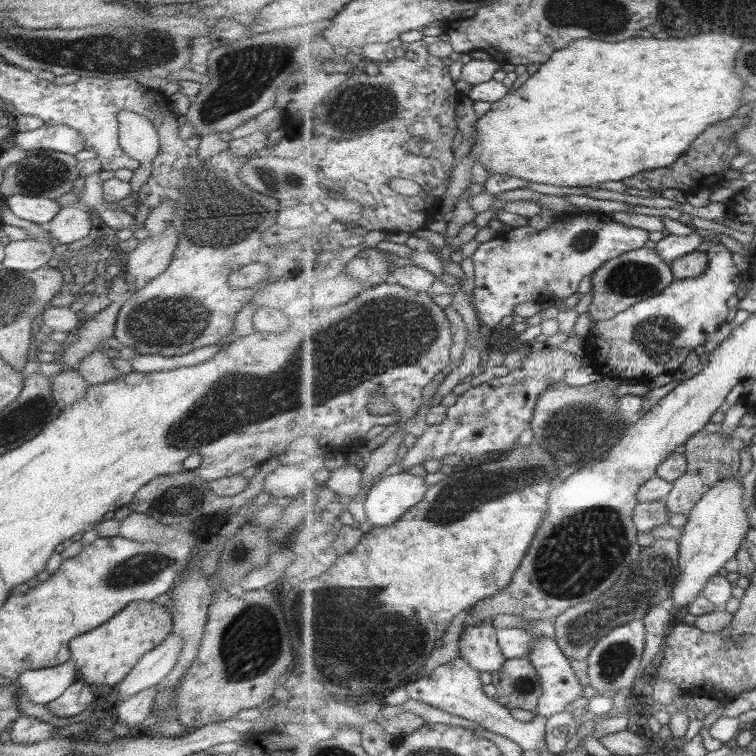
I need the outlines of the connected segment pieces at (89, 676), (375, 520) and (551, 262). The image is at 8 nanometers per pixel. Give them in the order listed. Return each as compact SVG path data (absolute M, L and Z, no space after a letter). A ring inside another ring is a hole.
M135 600L96 630L84 636L76 636L69 643L69 650L81 681L97 688L111 687L122 683L140 658L152 648L162 644L171 633L173 633L173 617L167 605Z
M407 471L382 478L367 494L365 504L369 521L372 522L375 527L396 524L402 520L403 516L406 515L411 508L414 508L426 498L427 492L431 490L431 487L432 486L426 482L425 477L409 474Z
M578 213L578 218L570 218L567 220L564 217L564 222L562 224L558 224L556 228L550 228L545 230L536 230L536 228L531 228L530 226L526 226L524 228L512 229L512 233L509 234L510 238L500 238L497 236L493 238L491 241L487 241L485 243L480 244L476 253L473 255L473 260L475 264L475 274L476 274L476 285L477 288L473 292L475 296L475 307L479 312L479 317L484 323L484 328L488 332L490 329L494 329L499 327L502 324L502 320L506 318L506 316L516 315L516 308L520 306L520 304L524 304L525 302L532 302L532 300L537 302L562 302L563 300L574 296L574 294L578 293L580 290L580 284L588 278L588 276L593 276L596 271L599 271L609 260L613 258L620 258L623 254L627 252L632 252L638 250L639 248L644 248L648 242L650 242L650 232L648 230L644 230L644 228L632 228L632 226L625 226L624 224L620 224L620 222L616 222L614 218L612 218L609 214L604 213L596 213L596 214L588 214L588 213Z

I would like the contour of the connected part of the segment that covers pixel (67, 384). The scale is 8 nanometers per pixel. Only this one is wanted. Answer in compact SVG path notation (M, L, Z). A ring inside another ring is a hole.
M77 368L60 371L50 378L54 400L61 409L84 398L90 385Z

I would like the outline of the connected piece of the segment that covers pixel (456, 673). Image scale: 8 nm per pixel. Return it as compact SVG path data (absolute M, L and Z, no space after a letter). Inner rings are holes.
M462 656L455 661L437 667L431 673L404 687L409 699L424 702L450 714L480 723L486 730L501 734L516 742L524 751L551 752L547 739L549 718L539 714L529 722L514 718L508 707L504 707L499 700L495 702L484 692L482 672L478 668L474 668L472 664L467 663Z

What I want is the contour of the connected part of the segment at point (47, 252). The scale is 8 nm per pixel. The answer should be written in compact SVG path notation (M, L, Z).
M28 239L10 241L6 246L5 259L1 262L7 269L13 271L34 271L47 266L48 261L55 256L54 246L50 245L48 239Z

